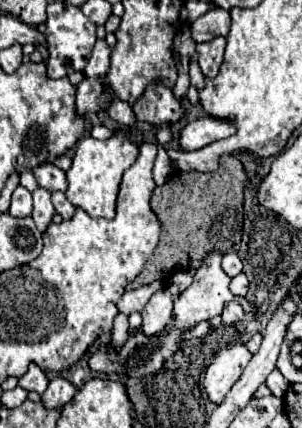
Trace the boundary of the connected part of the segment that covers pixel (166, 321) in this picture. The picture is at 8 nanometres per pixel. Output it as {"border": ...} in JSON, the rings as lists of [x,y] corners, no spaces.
{"border":[[[160,288],[150,302],[142,310],[142,332],[146,336],[158,336],[168,334],[174,322],[174,296],[168,292],[168,288]]]}

